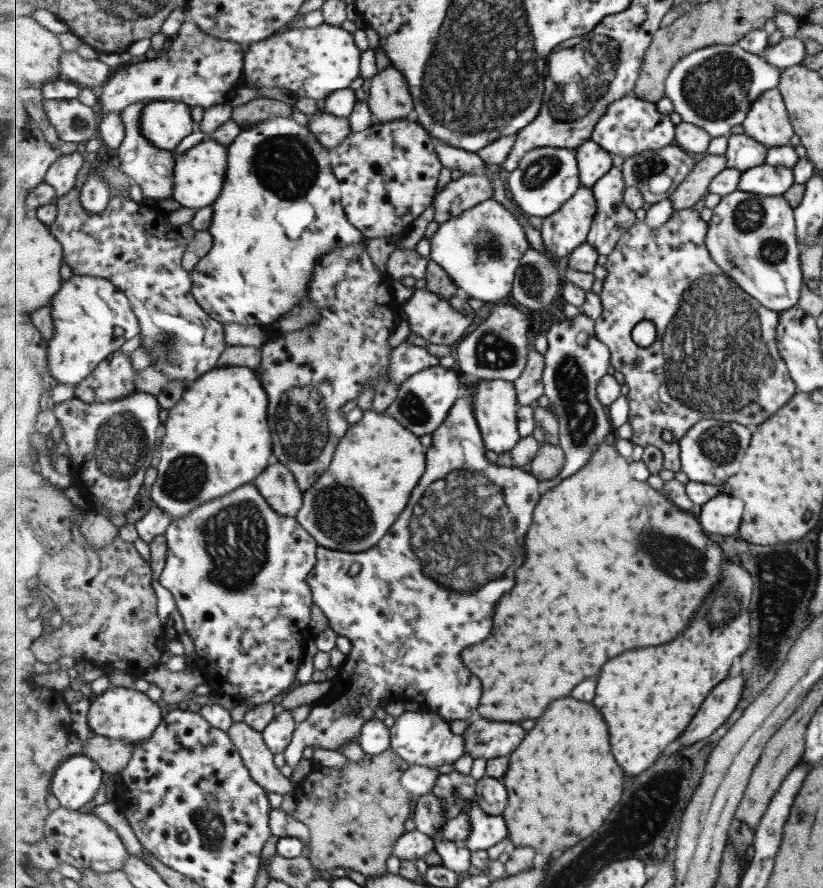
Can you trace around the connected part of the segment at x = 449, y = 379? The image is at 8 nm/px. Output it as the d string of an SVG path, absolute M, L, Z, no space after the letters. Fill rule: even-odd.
M441 365L433 366L414 374L400 384L397 400L385 411L396 418L415 434L433 434L449 416L453 406L461 397L463 382L459 382L462 373L458 369L448 369Z

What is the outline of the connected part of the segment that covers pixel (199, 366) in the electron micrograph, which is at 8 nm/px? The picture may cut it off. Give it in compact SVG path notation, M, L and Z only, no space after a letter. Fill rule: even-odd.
M77 188L77 190L71 190L67 196L58 197L55 201L58 206L58 217L57 220L50 226L52 233L60 239L60 243L64 246L64 260L67 262L68 266L71 268L73 274L75 275L91 275L101 278L108 278L113 284L120 287L121 291L124 291L128 295L128 299L132 302L133 310L136 311L137 318L140 319L141 324L141 337L140 342L141 347L146 348L150 353L150 356L154 358L152 365L157 370L162 370L170 380L188 380L188 382L196 381L200 376L208 373L211 369L215 369L219 358L223 354L223 350L227 346L226 336L224 331L224 325L215 318L211 318L208 312L197 302L197 299L193 296L192 286L194 282L192 281L192 273L185 270L183 265L183 258L185 251L188 248L190 241L187 238L181 236L178 226L173 226L169 222L169 211L162 210L156 205L144 205L141 202L134 202L125 194L121 196L112 197L109 206L102 213L94 213L87 210L83 203L81 202L81 192L82 190Z

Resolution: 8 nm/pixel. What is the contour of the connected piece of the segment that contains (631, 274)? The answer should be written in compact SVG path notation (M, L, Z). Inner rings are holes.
M693 208L675 211L671 220L655 230L651 228L645 220L636 221L636 223L624 234L620 242L617 243L613 252L607 257L605 268L607 275L603 280L603 289L600 292L604 311L596 321L596 335L607 345L612 351L612 366L615 370L624 375L625 382L629 385L630 391L626 396L630 404L630 417L628 423L632 427L632 441L639 446L658 446L664 454L664 468L673 472L682 470L680 457L680 440L687 434L693 425L696 425L703 419L719 419L725 422L738 422L752 429L763 424L769 416L773 416L773 412L783 406L796 392L796 386L788 375L785 363L779 356L776 340L775 327L777 325L777 313L763 306L759 300L747 294L737 283L731 278L714 260L707 246L708 238L708 222L701 220L701 214ZM643 320L651 320L657 326L658 337L655 344L648 347L635 344L632 337L633 328L643 322ZM670 430L674 435L674 441L665 442L663 440L663 432Z

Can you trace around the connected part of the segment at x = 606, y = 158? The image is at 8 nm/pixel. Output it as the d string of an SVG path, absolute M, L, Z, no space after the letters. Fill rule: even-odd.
M588 140L576 149L580 167L580 180L585 188L593 188L613 168L611 153L600 144Z

